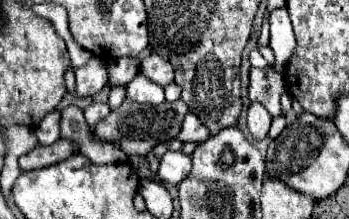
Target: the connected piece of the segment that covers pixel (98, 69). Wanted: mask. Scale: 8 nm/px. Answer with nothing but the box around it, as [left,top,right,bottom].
[75,58,107,98]

